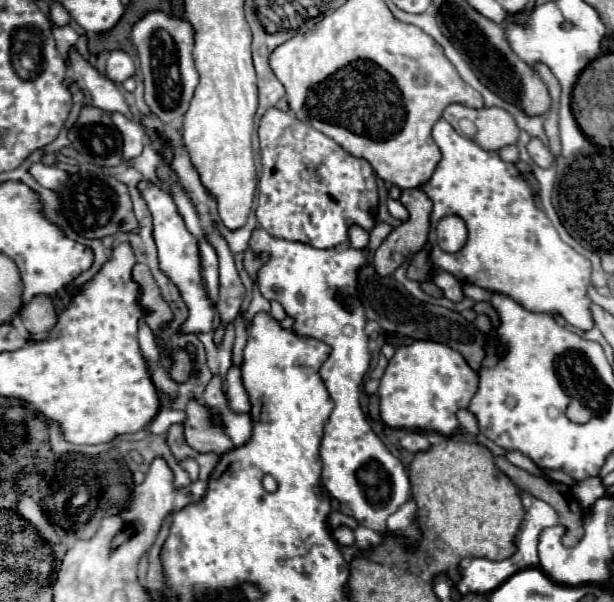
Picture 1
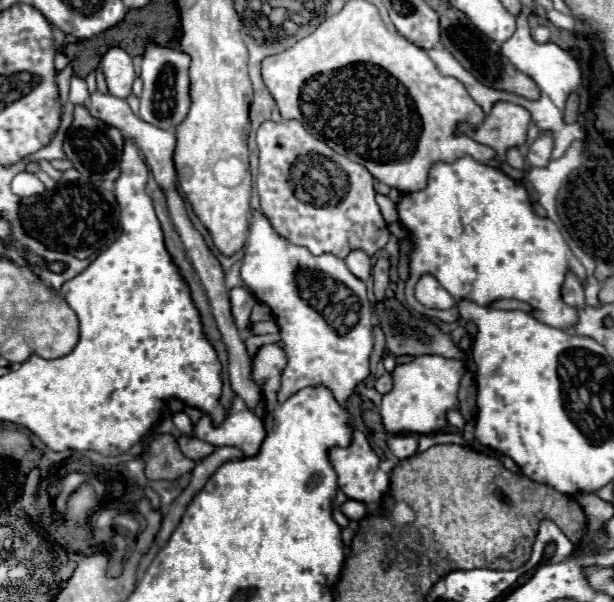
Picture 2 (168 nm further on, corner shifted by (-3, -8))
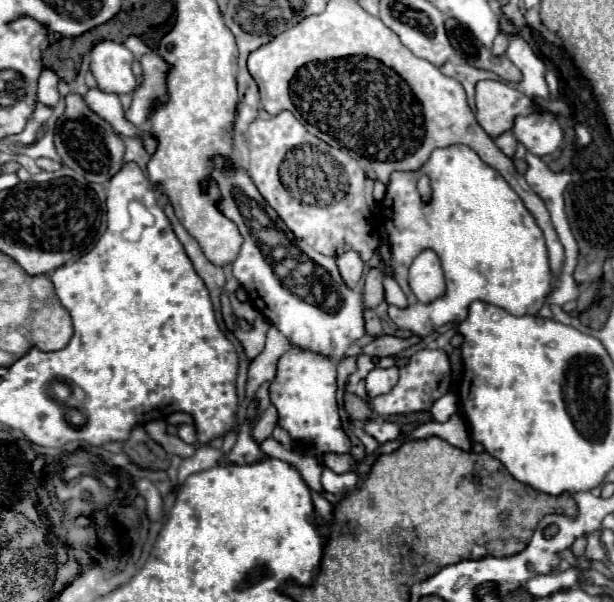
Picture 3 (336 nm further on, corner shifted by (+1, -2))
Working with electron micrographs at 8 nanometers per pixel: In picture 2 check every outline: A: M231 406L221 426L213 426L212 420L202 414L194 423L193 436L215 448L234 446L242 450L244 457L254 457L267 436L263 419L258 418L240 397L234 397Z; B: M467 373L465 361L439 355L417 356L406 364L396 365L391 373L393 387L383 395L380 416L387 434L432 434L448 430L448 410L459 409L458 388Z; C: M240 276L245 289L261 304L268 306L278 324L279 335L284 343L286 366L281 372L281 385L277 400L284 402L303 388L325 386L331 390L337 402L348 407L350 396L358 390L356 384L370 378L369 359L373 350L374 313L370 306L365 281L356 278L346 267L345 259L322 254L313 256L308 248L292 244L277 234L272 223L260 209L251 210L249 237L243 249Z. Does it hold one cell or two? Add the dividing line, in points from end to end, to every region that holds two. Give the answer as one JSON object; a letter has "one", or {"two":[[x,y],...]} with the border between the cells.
{"A":"one","B":"one","C":"one"}

